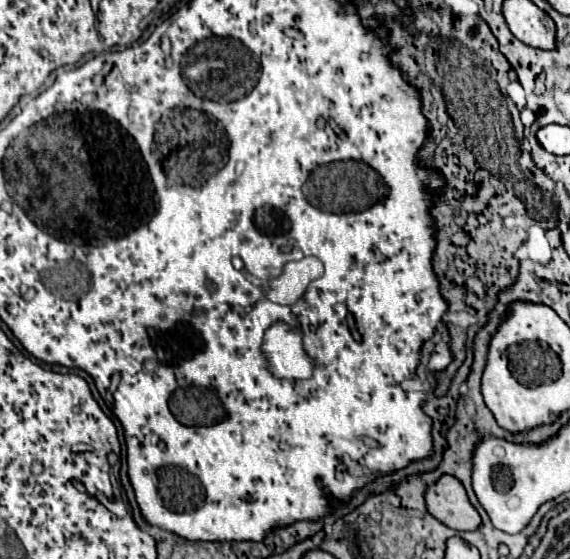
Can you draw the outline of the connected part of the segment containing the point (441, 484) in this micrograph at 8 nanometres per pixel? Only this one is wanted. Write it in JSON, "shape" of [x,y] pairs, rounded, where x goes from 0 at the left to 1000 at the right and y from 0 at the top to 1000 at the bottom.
{"shape":[[[777,850],[749,871],[746,903],[763,928],[802,950],[826,950],[844,936],[840,918],[823,900],[809,860],[795,850]]]}

